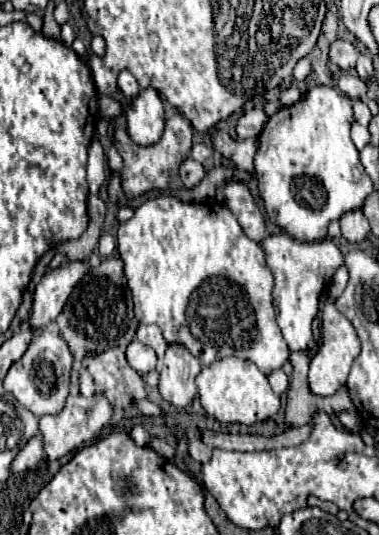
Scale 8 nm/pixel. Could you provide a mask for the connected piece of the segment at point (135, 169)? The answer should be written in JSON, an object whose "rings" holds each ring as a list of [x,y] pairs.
{"rings":[[[183,115],[169,117],[161,141],[151,147],[137,147],[137,143],[133,143],[131,137],[123,129],[115,129],[113,143],[117,145],[117,151],[121,153],[121,157],[125,161],[125,169],[121,171],[121,183],[123,183],[125,195],[129,199],[135,199],[135,197],[141,197],[143,193],[155,191],[155,189],[159,189],[159,191],[181,189],[183,183],[181,183],[177,171],[179,171],[181,161],[187,159],[191,153],[191,137],[193,137],[191,123]]]}

